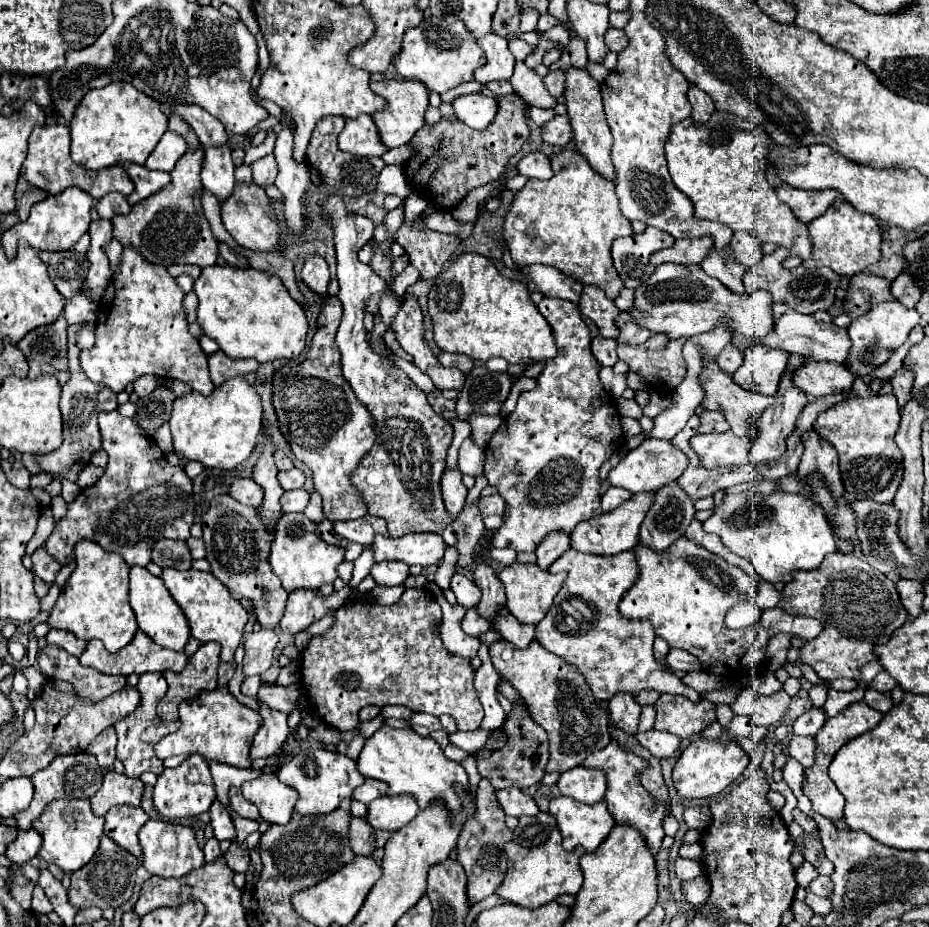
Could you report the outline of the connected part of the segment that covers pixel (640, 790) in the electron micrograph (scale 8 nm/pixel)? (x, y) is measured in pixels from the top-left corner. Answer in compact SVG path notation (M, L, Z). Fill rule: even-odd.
M612 740L606 748L596 750L596 754L592 754L590 758L586 758L582 762L582 766L596 768L596 770L602 770L606 774L608 790L606 790L604 800L608 804L608 812L614 816L616 822L628 822L628 824L636 826L644 834L644 838L646 838L652 854L656 854L660 850L660 844L662 844L662 838L664 838L662 822L664 822L664 818L668 814L668 808L662 806L662 804L658 804L650 796L650 792L640 784L638 776L644 772L644 768L648 766L648 762L644 758L640 758L638 754L634 754L634 752L626 750L624 746L620 746L616 740Z

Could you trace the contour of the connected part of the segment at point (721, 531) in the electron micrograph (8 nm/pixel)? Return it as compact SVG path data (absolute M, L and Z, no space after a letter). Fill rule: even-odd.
M726 494L722 504L704 522L704 530L720 536L730 552L750 560L754 570L770 584L790 582L794 570L816 570L824 556L836 550L834 534L824 512L804 494Z

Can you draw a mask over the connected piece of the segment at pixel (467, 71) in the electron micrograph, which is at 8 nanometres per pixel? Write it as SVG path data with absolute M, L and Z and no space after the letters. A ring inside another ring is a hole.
M432 16L428 20L422 20L420 26L412 28L404 34L402 52L394 58L394 66L402 78L418 80L418 82L426 84L426 88L430 92L444 94L444 92L456 88L458 84L470 82L474 70L486 64L486 60L482 60L482 56L484 56L482 48L476 42L472 42L472 34L468 34L468 30L464 30L462 22L448 24L448 22Z

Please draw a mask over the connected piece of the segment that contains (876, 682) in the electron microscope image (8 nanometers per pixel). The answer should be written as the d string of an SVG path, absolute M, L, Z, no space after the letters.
M882 670L882 672L870 682L870 688L876 688L876 690L880 690L880 692L890 692L894 686L896 686L896 680L894 680L886 670Z

